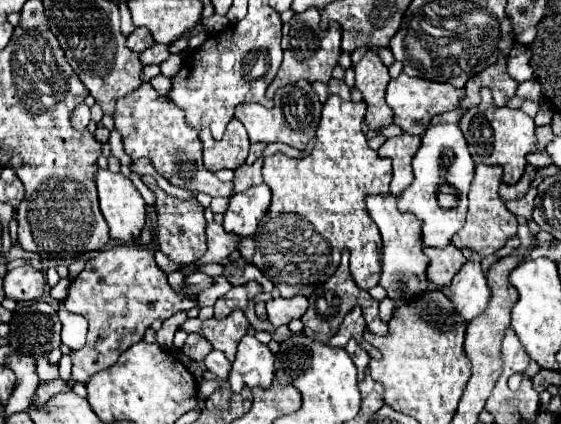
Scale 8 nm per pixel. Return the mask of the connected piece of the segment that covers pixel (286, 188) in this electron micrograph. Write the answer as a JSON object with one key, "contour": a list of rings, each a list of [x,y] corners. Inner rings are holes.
{"contour":[[[329,96],[323,104],[323,116],[317,128],[317,142],[307,158],[295,160],[285,154],[275,154],[265,158],[263,180],[273,192],[271,206],[261,218],[259,228],[253,236],[257,252],[253,264],[279,288],[283,298],[297,294],[311,296],[313,290],[325,284],[341,262],[341,252],[349,250],[355,270],[351,270],[353,280],[359,288],[369,290],[379,284],[381,276],[381,236],[377,224],[371,220],[365,208],[365,196],[369,194],[389,194],[392,179],[392,160],[379,158],[375,150],[367,146],[367,138],[361,132],[365,102],[345,102],[337,96]]]}

